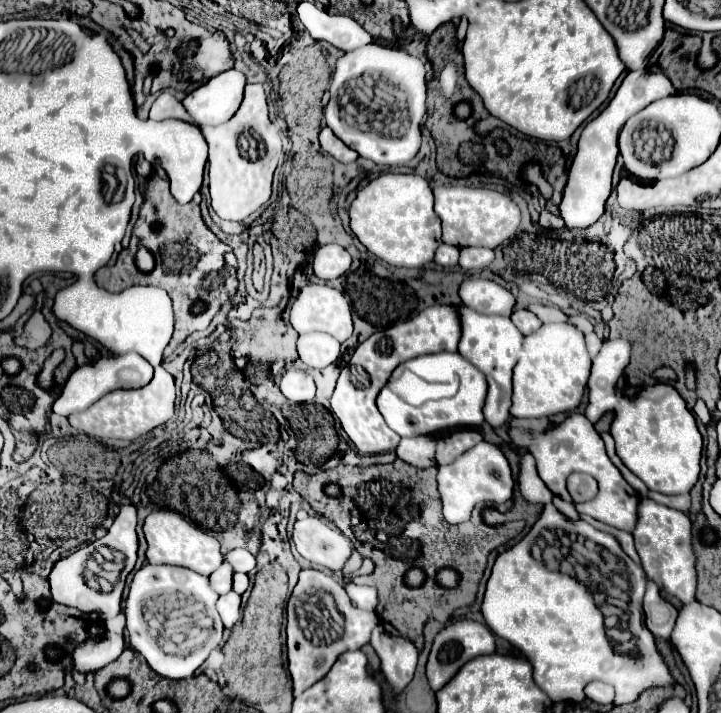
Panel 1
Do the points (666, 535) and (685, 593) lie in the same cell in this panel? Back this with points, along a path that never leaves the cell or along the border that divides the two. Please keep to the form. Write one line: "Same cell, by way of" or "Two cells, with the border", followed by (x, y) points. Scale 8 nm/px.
Same cell, by way of (687, 582)

